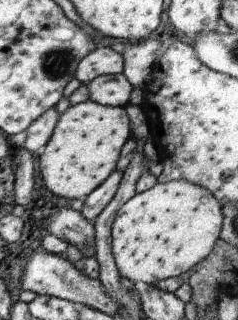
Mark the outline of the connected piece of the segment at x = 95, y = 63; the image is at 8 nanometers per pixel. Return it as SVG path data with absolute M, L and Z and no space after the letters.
M100 47L85 55L76 71L76 79L82 84L90 83L103 75L122 74L125 70L124 57L115 47Z

